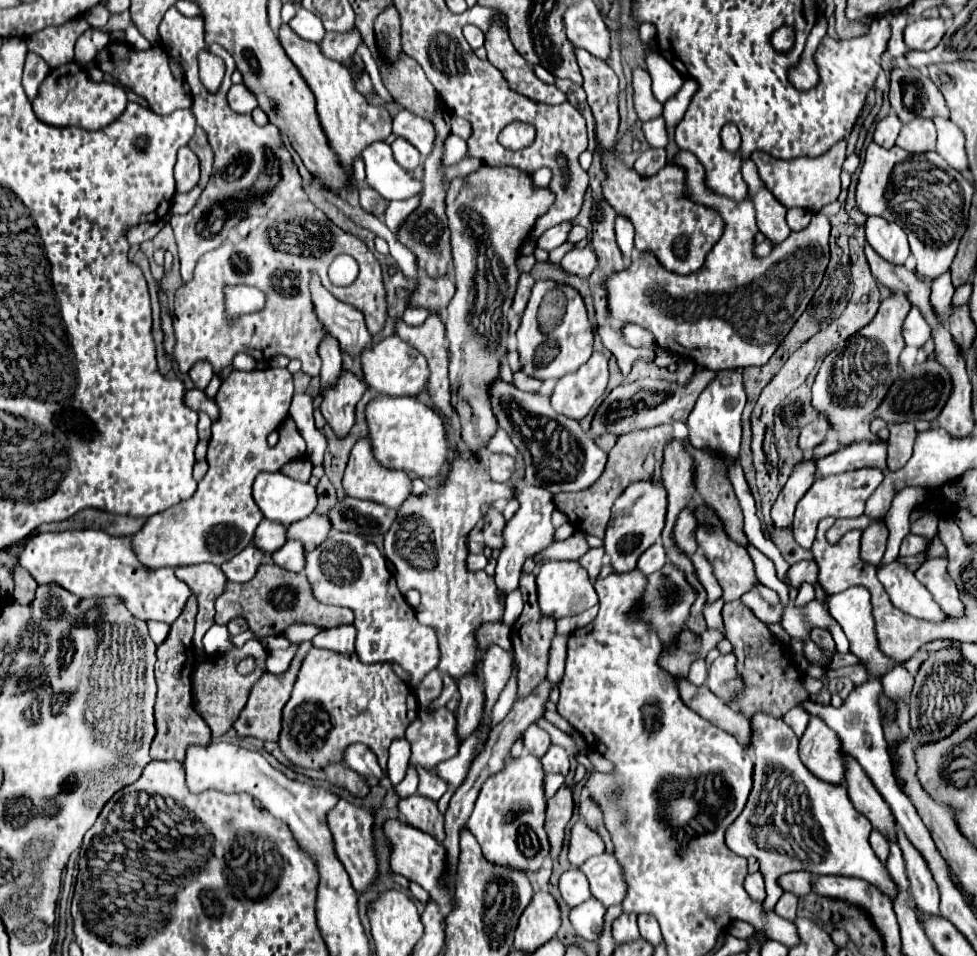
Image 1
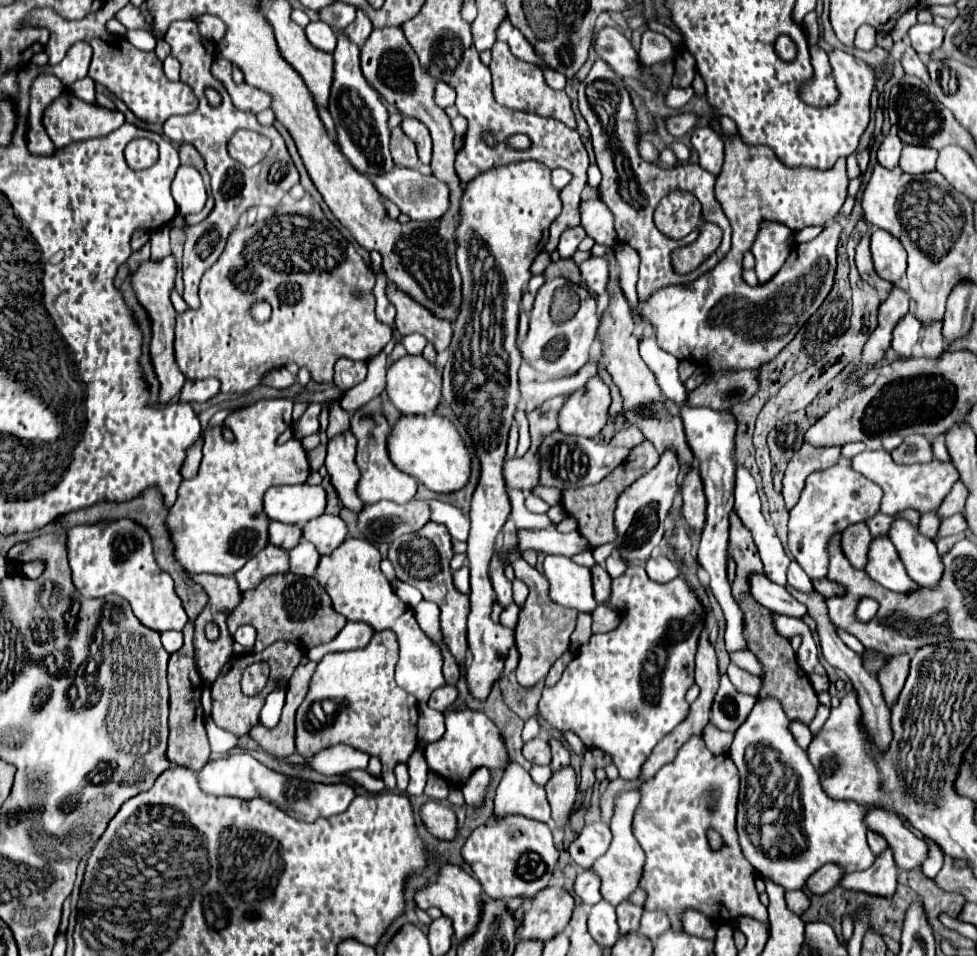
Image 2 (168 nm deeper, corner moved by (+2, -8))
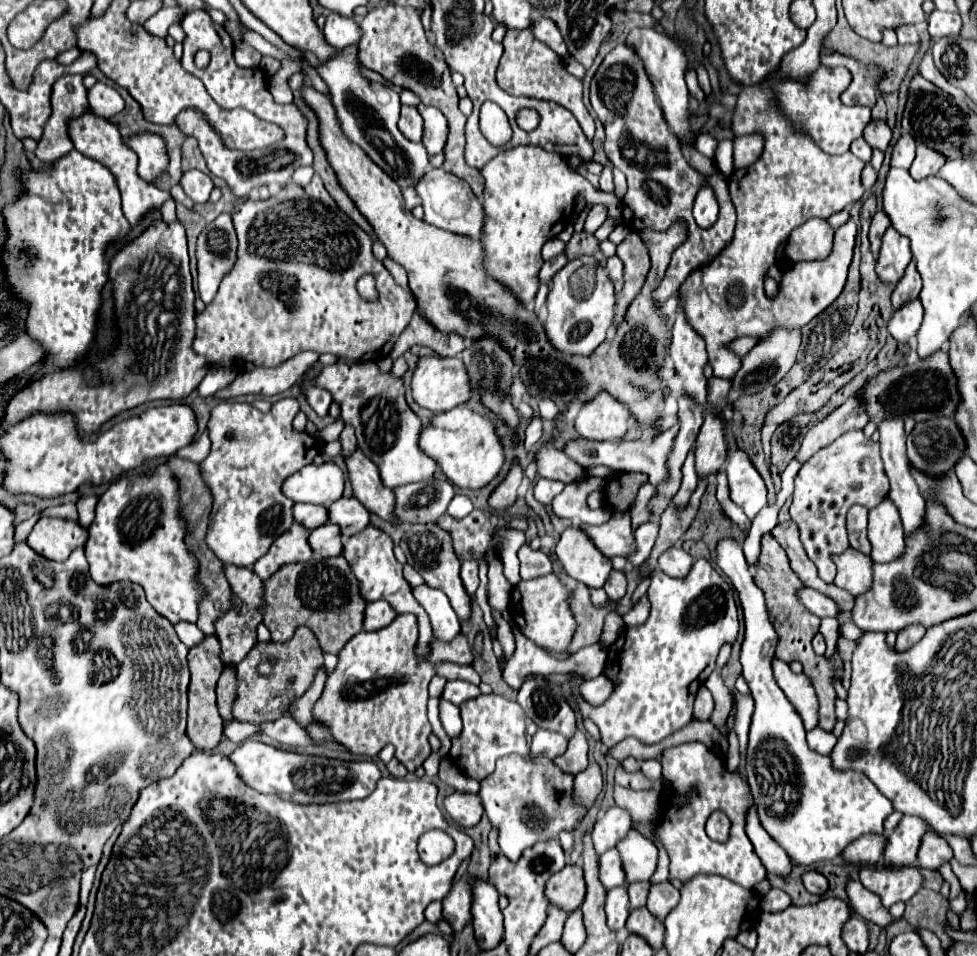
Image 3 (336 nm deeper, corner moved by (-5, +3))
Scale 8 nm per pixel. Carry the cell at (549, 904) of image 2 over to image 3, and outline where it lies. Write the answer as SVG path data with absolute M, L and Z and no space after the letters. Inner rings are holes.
M565 866L561 872L553 874L547 880L545 896L551 904L559 906L567 914L579 908L585 896L585 880L583 880L583 868L581 866Z

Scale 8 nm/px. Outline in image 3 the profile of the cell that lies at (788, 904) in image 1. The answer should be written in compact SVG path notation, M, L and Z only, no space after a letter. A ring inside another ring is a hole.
M807 870L803 874L803 884L805 884L807 892L817 894L817 896L823 896L827 892L827 878L817 870Z

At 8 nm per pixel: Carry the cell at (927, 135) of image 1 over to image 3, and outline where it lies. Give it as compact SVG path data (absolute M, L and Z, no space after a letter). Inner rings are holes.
M917 144L917 156L909 168L911 176L915 176L915 180L921 180L923 176L931 176L937 174L939 168L945 164L945 156L941 152L935 152L933 148L927 148L925 144Z

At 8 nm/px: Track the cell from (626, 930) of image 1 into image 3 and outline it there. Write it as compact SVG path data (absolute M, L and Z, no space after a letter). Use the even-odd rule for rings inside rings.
M643 882L643 884L631 884L627 890L629 890L629 900L631 900L631 908L637 910L637 908L643 908L645 902L647 902L647 894L649 894L649 882Z

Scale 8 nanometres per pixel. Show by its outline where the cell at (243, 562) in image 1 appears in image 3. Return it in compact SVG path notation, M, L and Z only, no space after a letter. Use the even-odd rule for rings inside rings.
M293 524L287 532L283 532L269 548L269 552L259 558L253 564L255 574L261 580L267 580L271 574L275 574L281 566L291 564L291 562L307 562L311 558L311 548L307 544L307 528L301 524Z

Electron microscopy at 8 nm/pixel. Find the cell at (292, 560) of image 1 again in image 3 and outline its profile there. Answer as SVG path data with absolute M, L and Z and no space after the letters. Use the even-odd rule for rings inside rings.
M325 522L323 526L315 528L311 534L309 534L309 544L311 544L311 550L323 558L329 558L329 556L339 556L341 554L341 532L339 532L339 526L335 524L329 524Z

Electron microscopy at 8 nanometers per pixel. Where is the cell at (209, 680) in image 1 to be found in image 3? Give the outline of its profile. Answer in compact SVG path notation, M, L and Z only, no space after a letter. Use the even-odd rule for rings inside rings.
M299 626L289 642L257 642L251 652L235 666L237 698L233 700L233 718L251 724L279 718L281 712L287 712L291 700L301 696L311 686L311 680L321 664L323 650L307 626ZM265 660L273 660L273 670L269 676L263 676L257 670L257 666Z

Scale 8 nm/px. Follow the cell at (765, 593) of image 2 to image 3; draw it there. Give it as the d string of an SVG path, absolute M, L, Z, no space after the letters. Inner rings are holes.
M799 588L797 598L801 600L801 604L803 604L809 612L813 612L813 614L819 616L819 618L827 618L827 616L837 618L837 616L839 616L837 604L835 604L831 598L827 598L825 594L821 594L821 592L813 590L813 588Z

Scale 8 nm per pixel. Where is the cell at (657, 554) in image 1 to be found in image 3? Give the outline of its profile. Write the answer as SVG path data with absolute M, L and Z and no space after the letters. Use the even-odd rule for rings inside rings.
M671 546L669 550L665 550L659 556L657 568L661 572L665 572L667 576L671 576L671 578L683 578L691 570L691 564L693 564L693 558L683 548Z

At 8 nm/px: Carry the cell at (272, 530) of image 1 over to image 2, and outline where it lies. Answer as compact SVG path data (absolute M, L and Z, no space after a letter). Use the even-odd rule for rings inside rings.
M270 523L270 543L280 549L294 549L302 539L302 527L290 525L290 523Z

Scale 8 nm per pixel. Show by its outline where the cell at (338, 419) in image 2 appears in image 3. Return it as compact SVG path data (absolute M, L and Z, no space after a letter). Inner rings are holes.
M345 424L339 440L341 440L341 446L343 446L343 456L349 456L355 450L355 444L357 444L355 434L353 434L353 428L349 424Z

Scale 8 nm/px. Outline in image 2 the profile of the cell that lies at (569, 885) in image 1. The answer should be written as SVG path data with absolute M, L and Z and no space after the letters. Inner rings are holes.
M586 869L580 871L580 875L576 877L576 895L586 903L586 905L596 905L602 895L600 895L600 879L596 879L596 871Z

